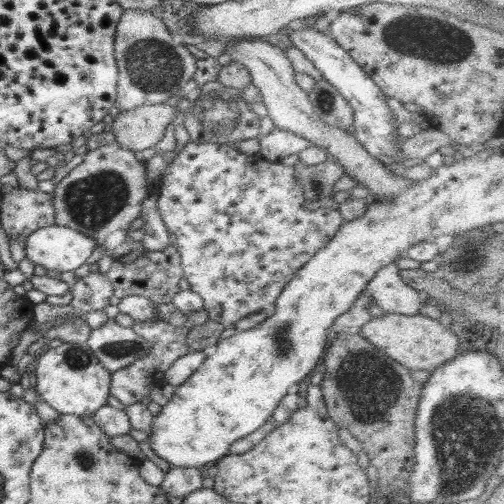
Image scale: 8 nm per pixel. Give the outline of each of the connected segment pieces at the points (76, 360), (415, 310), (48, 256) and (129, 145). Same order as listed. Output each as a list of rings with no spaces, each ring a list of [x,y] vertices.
[[[63,342],[57,347],[47,347],[45,352],[38,356],[34,373],[36,374],[35,382],[41,400],[52,406],[60,414],[92,416],[98,408],[107,405],[112,373],[102,366],[87,343]]]
[[[395,261],[380,268],[366,290],[385,313],[411,316],[419,314],[423,307],[424,295],[401,280]]]
[[[50,225],[26,239],[26,257],[46,270],[73,272],[90,258],[97,240],[66,226]]]
[[[148,104],[120,111],[114,122],[112,132],[116,142],[135,153],[152,148],[164,138],[164,132],[176,116],[175,106],[170,104]]]

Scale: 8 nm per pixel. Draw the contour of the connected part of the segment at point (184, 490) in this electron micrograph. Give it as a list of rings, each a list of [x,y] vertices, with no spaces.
[[[170,465],[170,469],[165,473],[161,488],[166,492],[167,498],[170,496],[186,497],[190,491],[202,487],[203,472],[198,467],[176,467]]]

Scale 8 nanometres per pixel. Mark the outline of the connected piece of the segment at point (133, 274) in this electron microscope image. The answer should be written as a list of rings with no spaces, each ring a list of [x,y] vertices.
[[[170,244],[159,252],[146,251],[142,256],[125,265],[112,263],[106,274],[113,287],[113,294],[122,299],[124,296],[135,294],[152,300],[155,304],[167,304],[180,292],[183,285],[184,272],[181,268],[181,257],[177,248]]]

